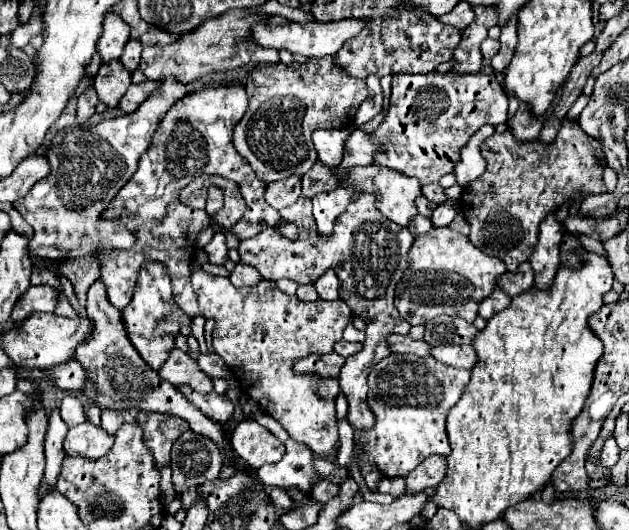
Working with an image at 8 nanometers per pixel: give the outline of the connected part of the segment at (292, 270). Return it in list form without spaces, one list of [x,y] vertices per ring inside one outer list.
[[[361,192],[347,206],[347,210],[337,216],[333,234],[329,236],[319,236],[315,218],[311,214],[311,200],[305,196],[299,196],[295,204],[283,208],[279,216],[285,218],[285,222],[297,226],[299,230],[297,240],[289,240],[287,236],[267,228],[259,236],[243,240],[239,244],[241,262],[257,268],[265,280],[289,278],[297,284],[313,284],[323,274],[323,270],[333,270],[337,274],[339,284],[341,284],[339,298],[367,326],[365,328],[367,340],[363,344],[363,350],[353,354],[339,372],[341,390],[345,392],[349,400],[347,420],[353,424],[353,428],[367,430],[373,424],[371,410],[367,408],[367,400],[365,400],[367,398],[367,372],[371,372],[371,368],[379,360],[391,354],[387,336],[389,334],[409,334],[409,328],[411,328],[399,316],[393,304],[393,292],[407,268],[407,252],[413,244],[413,236],[411,232],[401,234],[405,228],[387,220],[375,208],[375,196],[367,192]]]

